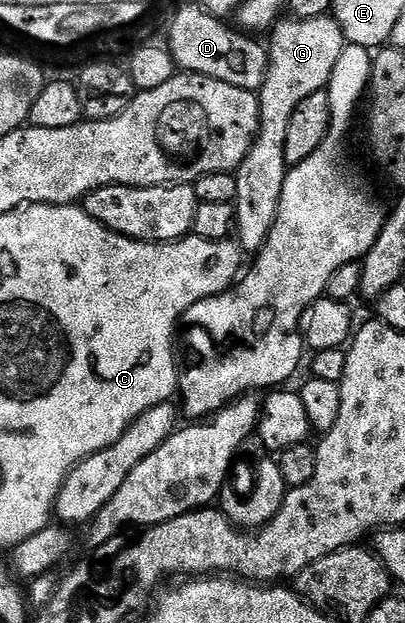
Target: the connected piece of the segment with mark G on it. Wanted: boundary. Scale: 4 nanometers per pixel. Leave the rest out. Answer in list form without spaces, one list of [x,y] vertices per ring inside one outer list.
[[[286,16],[274,23],[268,37],[270,37],[270,42],[268,41],[270,67],[266,70],[262,87],[256,91],[260,112],[258,134],[254,138],[248,156],[238,165],[236,196],[233,200],[236,241],[250,256],[257,255],[258,251],[264,248],[268,240],[268,232],[272,232],[272,224],[276,224],[276,212],[280,208],[280,196],[284,192],[284,180],[288,169],[284,160],[284,143],[292,121],[292,112],[296,112],[300,100],[308,100],[308,96],[325,90],[326,85],[330,83],[332,68],[336,68],[336,60],[340,60],[340,52],[348,45],[346,37],[342,35],[342,29],[338,26],[338,21],[332,16],[321,18]]]

